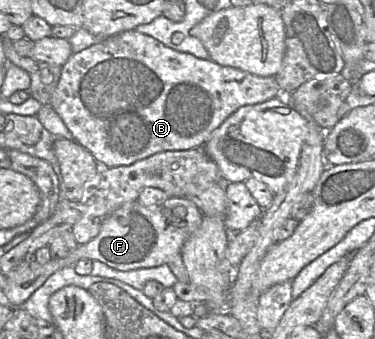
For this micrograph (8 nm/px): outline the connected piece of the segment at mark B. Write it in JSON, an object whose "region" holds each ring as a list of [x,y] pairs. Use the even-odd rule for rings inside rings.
{"region":[[[130,30],[100,39],[95,45],[81,52],[73,53],[62,67],[58,85],[49,105],[71,132],[73,140],[88,150],[102,168],[111,168],[130,165],[159,152],[204,148],[212,132],[240,107],[263,103],[280,95],[281,90],[275,77],[260,77],[234,67],[221,66],[211,59],[203,60],[188,53],[172,50],[151,36]]]}

